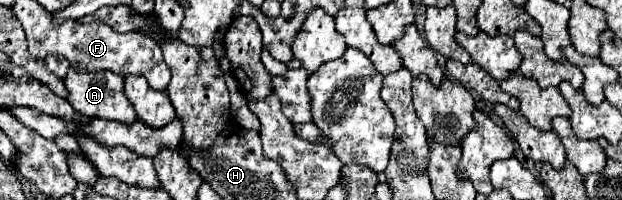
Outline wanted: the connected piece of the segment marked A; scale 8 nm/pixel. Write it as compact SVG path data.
M69 70L65 78L65 88L67 88L67 102L73 106L77 114L89 116L89 118L103 118L103 120L117 120L123 124L133 124L137 120L137 114L133 106L129 106L125 94L123 94L123 78L113 72L87 72L79 74L75 70Z

